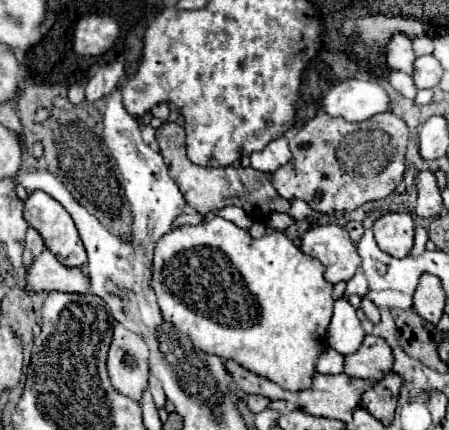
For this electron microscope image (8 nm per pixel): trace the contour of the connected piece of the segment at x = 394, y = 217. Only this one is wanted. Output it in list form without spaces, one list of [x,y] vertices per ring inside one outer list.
[[[385,213],[373,223],[373,235],[385,253],[401,259],[413,247],[413,217],[409,213]]]

